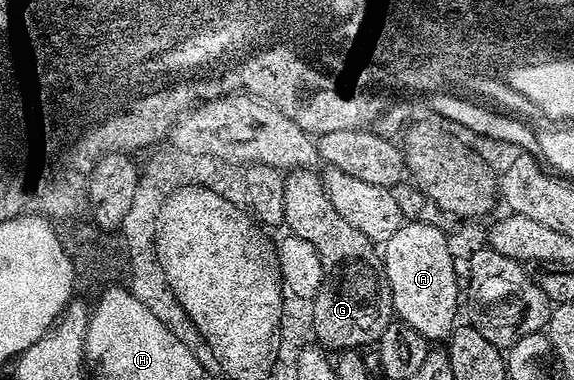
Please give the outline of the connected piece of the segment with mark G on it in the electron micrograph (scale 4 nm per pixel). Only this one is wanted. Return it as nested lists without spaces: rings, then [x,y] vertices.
[[[294,169],[284,176],[284,181],[284,226],[288,234],[303,237],[312,245],[323,265],[323,281],[312,298],[316,308],[316,342],[330,352],[344,347],[368,349],[380,344],[387,325],[395,319],[382,252],[359,229],[339,217],[318,172],[316,175],[313,169]]]

